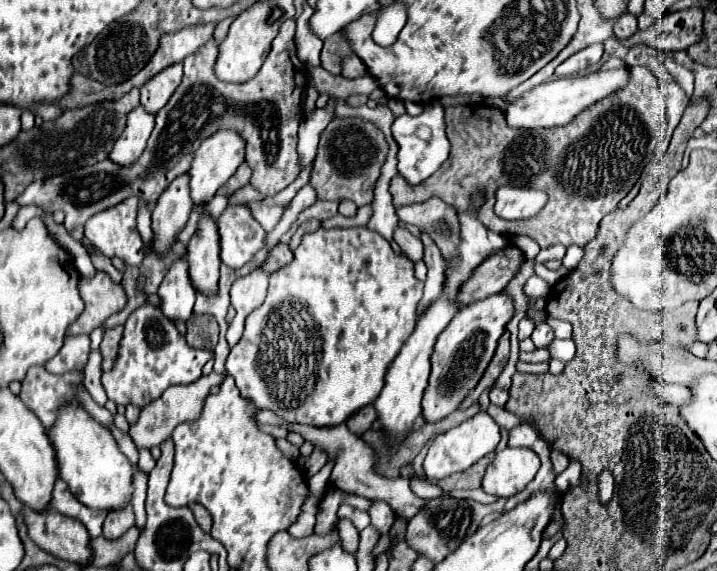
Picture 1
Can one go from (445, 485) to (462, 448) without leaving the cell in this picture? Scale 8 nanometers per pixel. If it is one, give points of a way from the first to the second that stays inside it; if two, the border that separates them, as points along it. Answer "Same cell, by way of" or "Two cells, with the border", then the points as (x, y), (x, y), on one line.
Two cells, with the border (434, 481), (448, 478), (451, 474), (467, 471), (471, 466), (478, 463), (479, 460), (495, 451)

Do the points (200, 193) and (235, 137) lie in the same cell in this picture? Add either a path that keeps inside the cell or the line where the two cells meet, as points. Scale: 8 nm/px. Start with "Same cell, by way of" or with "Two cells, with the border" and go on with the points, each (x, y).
Same cell, by way of (230, 151)

